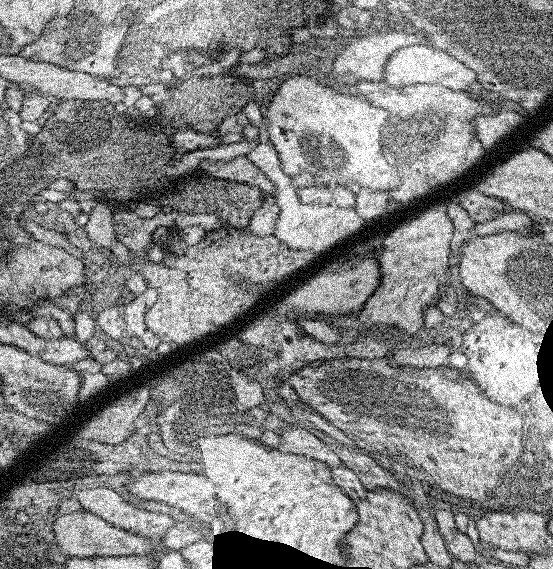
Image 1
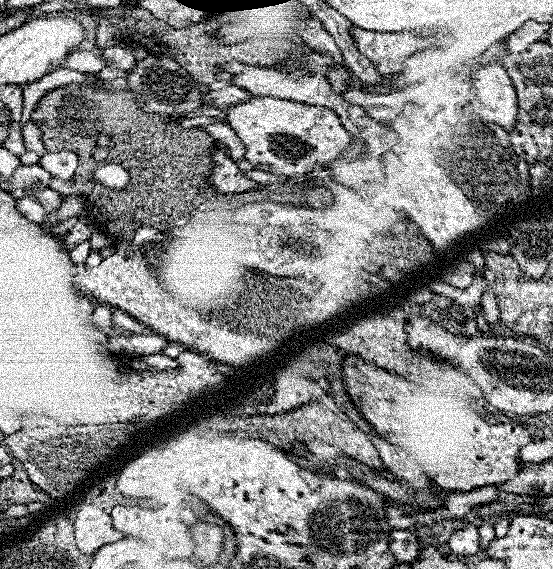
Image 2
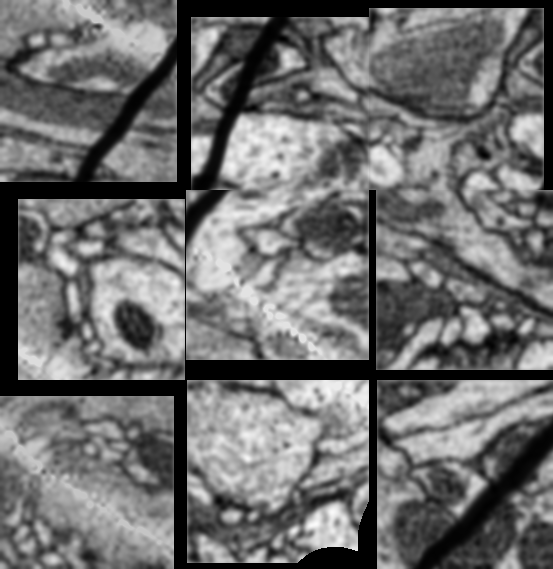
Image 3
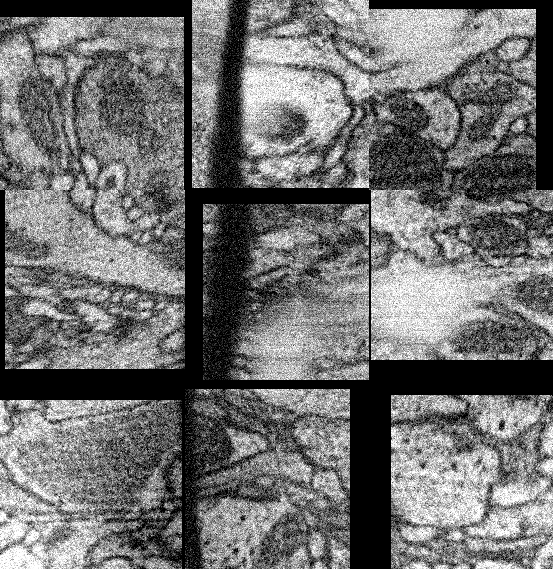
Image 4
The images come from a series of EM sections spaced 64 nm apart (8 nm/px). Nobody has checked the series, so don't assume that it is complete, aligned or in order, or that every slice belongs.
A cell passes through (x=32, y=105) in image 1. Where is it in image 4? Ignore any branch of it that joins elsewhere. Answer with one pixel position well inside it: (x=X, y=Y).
(x=54, y=69)

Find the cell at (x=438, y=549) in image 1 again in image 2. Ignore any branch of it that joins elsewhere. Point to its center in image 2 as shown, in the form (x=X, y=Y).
(x=466, y=543)

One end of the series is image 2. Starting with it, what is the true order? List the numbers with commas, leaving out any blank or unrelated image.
2, 4, 3, 1

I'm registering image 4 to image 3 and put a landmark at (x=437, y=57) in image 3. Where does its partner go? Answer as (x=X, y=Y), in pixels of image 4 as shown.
(x=101, y=449)

